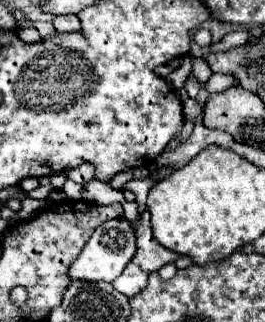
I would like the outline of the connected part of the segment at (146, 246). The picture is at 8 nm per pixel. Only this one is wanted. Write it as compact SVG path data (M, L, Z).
M145 209L139 217L139 221L135 223L135 237L137 237L137 251L133 255L133 261L145 271L145 273L153 273L159 271L163 265L167 263L175 263L177 261L177 253L165 249L163 245L159 245L153 239L151 233L151 225L149 225L149 211Z

